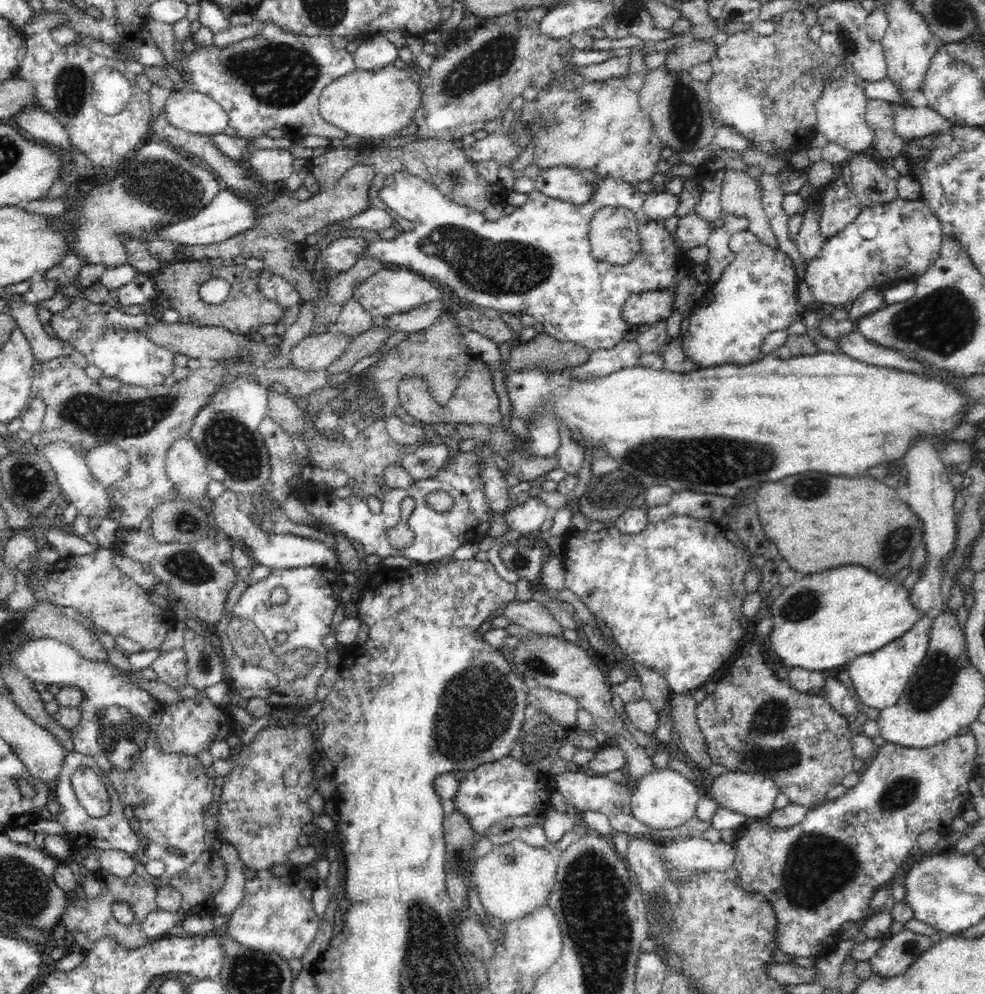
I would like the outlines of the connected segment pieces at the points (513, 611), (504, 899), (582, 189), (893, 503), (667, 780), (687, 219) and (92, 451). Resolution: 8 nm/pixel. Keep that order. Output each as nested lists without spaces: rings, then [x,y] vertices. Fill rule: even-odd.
[[[517,601],[505,604],[502,607],[501,616],[510,620],[511,624],[518,624],[523,631],[532,632],[538,636],[556,636],[562,637],[562,629],[552,613],[545,606],[531,601]]]
[[[522,838],[504,845],[494,845],[492,852],[474,858],[471,869],[478,898],[486,914],[502,922],[518,920],[539,905],[547,904],[557,876],[558,850],[554,846],[541,848],[526,845]]]
[[[570,167],[542,168],[538,178],[534,179],[536,191],[552,198],[570,201],[572,204],[586,204],[590,200],[594,187]]]
[[[802,472],[780,482],[761,483],[755,492],[754,502],[766,538],[778,546],[790,568],[802,574],[842,564],[866,564],[878,576],[896,575],[909,565],[914,548],[923,542],[923,524],[909,504],[898,497],[896,489],[869,476],[842,478]],[[888,538],[890,550],[878,550],[886,546]]]
[[[654,766],[652,772],[640,776],[634,782],[636,788],[631,792],[630,806],[636,821],[644,823],[648,829],[675,829],[686,824],[695,816],[700,800],[698,788],[682,774],[674,770],[660,770]]]
[[[692,211],[686,216],[679,217],[676,232],[671,236],[681,254],[691,248],[696,248],[696,246],[706,245],[710,234],[712,234],[710,222]]]
[[[98,444],[87,450],[85,459],[92,477],[107,490],[128,471],[128,455],[113,444]]]

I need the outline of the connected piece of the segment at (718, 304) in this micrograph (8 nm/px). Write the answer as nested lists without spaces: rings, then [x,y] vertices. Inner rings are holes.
[[[748,229],[732,235],[729,249],[735,254],[734,260],[728,264],[720,280],[708,288],[708,292],[701,296],[700,301],[694,303],[681,335],[683,354],[694,362],[698,369],[723,364],[746,365],[760,361],[764,356],[761,354],[761,348],[765,338],[774,331],[787,330],[788,326],[794,324],[802,315],[797,295],[797,286],[801,279],[797,258],[790,257],[779,247],[772,249]]]

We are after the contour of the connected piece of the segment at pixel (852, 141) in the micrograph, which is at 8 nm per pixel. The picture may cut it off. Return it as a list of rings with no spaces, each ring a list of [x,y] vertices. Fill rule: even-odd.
[[[854,75],[830,79],[824,84],[822,94],[816,103],[817,121],[814,124],[816,132],[822,132],[833,143],[856,153],[864,152],[874,145],[874,133],[866,122],[865,108],[869,98],[865,91],[856,85]]]

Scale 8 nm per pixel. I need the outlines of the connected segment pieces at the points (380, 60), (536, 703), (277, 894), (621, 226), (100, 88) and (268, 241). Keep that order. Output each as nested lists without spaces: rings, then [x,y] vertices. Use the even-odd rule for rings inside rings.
[[[385,35],[366,37],[366,42],[353,52],[356,68],[379,69],[391,64],[398,57],[398,49]]]
[[[534,685],[530,687],[528,703],[525,706],[525,720],[539,710],[559,722],[564,728],[574,726],[576,712],[579,709],[577,700],[564,692],[554,692],[554,689]]]
[[[284,876],[284,878],[252,878],[247,880],[243,900],[229,915],[229,920],[224,926],[217,927],[214,934],[228,935],[230,939],[242,944],[244,948],[276,954],[286,961],[290,959],[301,959],[307,952],[310,942],[316,936],[316,930],[320,926],[320,919],[312,906],[314,886],[312,884],[296,884],[295,878]]]
[[[624,207],[598,209],[590,224],[592,257],[610,264],[628,264],[641,249],[636,213]]]
[[[102,67],[93,76],[94,105],[104,114],[122,112],[132,96],[130,86],[122,75],[122,69]]]
[[[358,163],[342,175],[336,188],[320,190],[319,193],[311,195],[308,200],[299,200],[285,189],[282,195],[273,201],[260,202],[260,206],[255,210],[259,221],[252,225],[252,228],[216,244],[185,246],[182,249],[182,254],[184,254],[182,260],[195,262],[222,258],[230,262],[235,256],[240,255],[246,259],[258,258],[258,260],[262,260],[266,269],[272,271],[272,273],[278,273],[296,286],[296,289],[300,292],[300,297],[305,302],[313,302],[316,305],[321,295],[324,294],[324,282],[312,281],[312,273],[302,266],[300,257],[294,253],[293,245],[304,241],[308,234],[318,232],[318,230],[330,224],[348,220],[348,218],[352,218],[363,210],[370,208],[368,188],[370,188],[370,182],[375,179],[375,176],[374,166]]]

